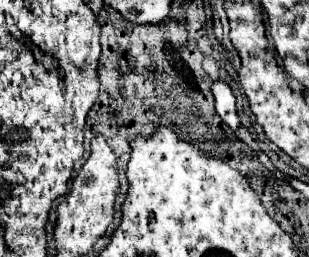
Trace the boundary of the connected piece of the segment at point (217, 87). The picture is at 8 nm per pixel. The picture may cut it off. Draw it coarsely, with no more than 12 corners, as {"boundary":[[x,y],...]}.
{"boundary":[[226,82],[210,86],[216,114],[242,142],[258,154],[276,178],[284,174],[274,168],[258,142],[242,128],[236,114],[236,98]]}

